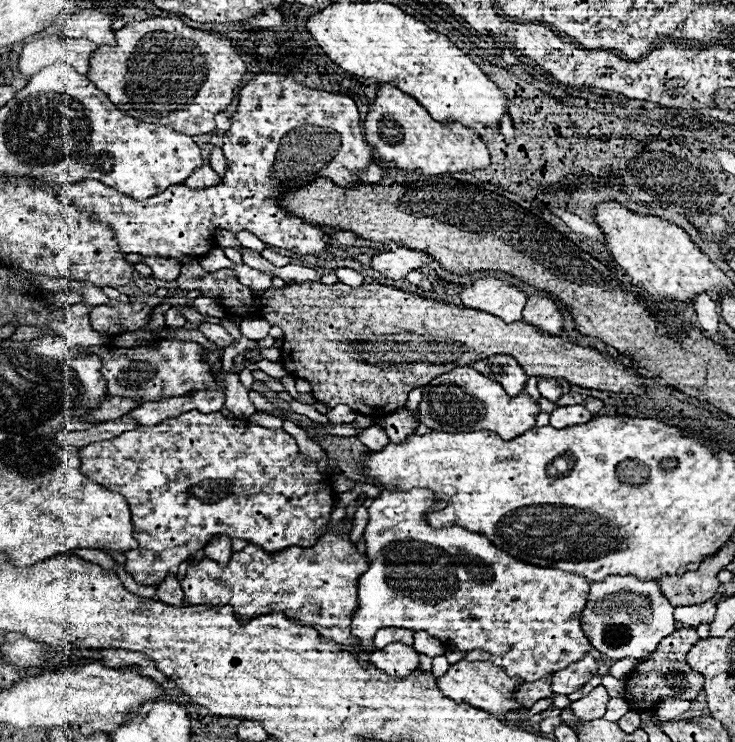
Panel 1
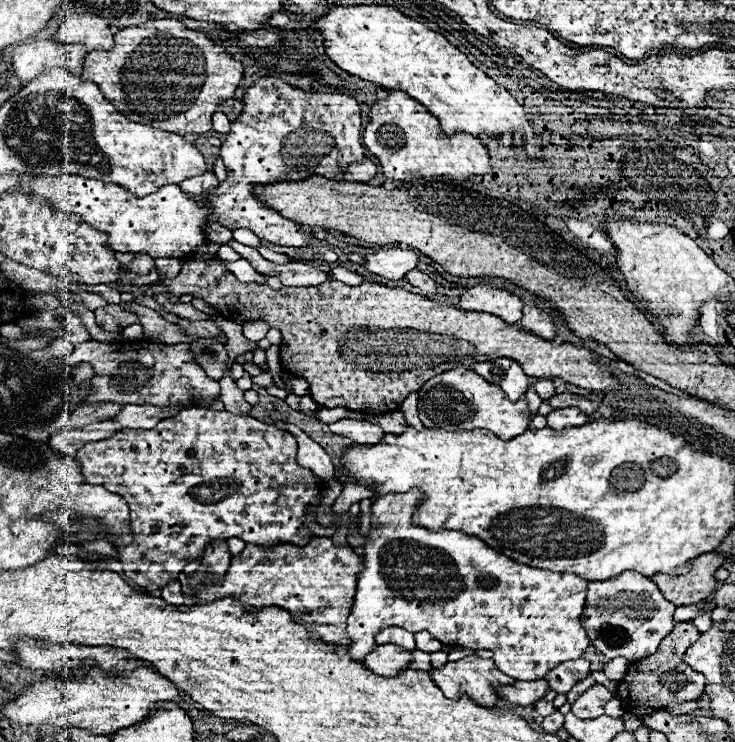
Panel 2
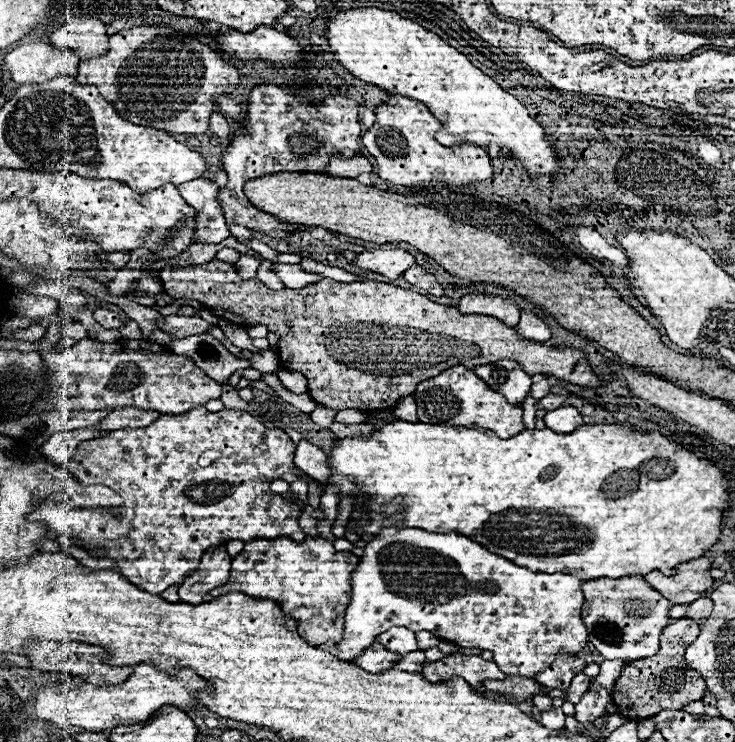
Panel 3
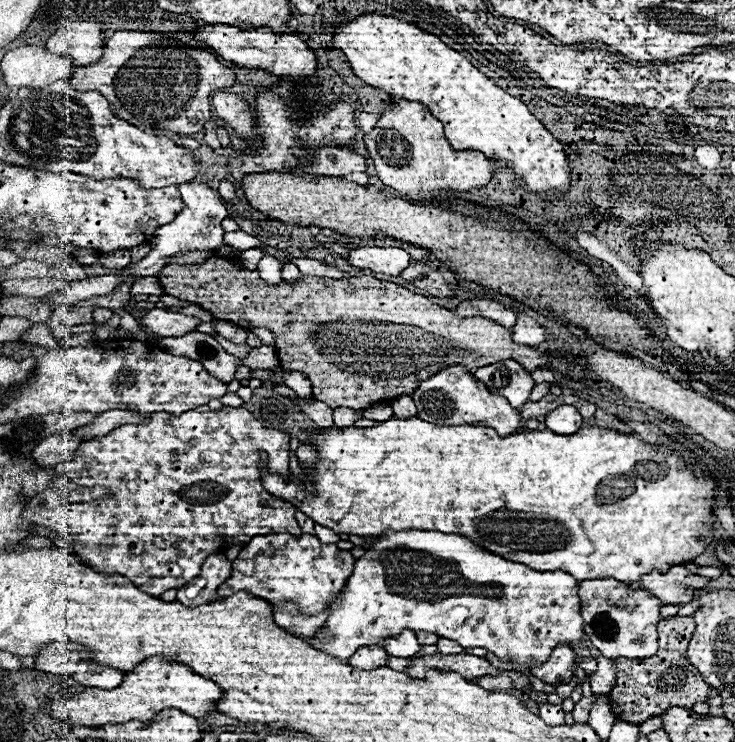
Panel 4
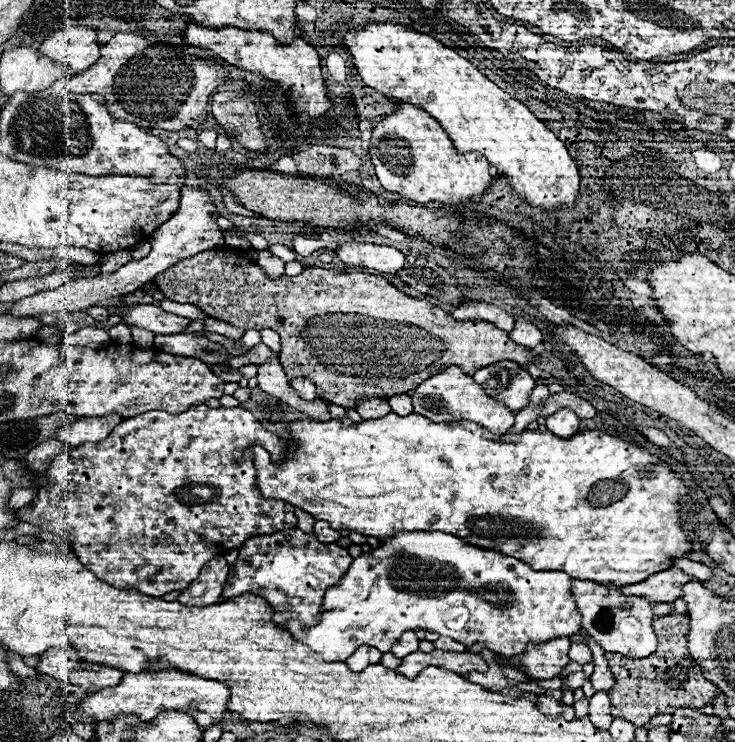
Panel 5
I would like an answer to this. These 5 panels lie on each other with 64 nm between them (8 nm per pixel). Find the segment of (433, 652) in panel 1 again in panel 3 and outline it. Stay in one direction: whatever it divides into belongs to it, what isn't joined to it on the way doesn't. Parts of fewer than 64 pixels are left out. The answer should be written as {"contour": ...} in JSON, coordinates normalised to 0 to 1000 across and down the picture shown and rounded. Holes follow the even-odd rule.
{"contour":[[[566,852],[566,863],[569,863],[569,873],[571,876],[590,873],[599,865],[599,860],[596,857],[588,857],[588,852]]]}

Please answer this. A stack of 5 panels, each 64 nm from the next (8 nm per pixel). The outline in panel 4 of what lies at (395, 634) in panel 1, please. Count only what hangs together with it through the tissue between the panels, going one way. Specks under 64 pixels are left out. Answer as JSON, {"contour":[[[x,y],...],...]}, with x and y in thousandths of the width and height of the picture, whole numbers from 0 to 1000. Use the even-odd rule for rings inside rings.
{"contour":[[[561,849],[544,852],[544,857],[536,857],[533,863],[525,863],[525,879],[539,887],[558,887],[571,876],[571,868]]]}

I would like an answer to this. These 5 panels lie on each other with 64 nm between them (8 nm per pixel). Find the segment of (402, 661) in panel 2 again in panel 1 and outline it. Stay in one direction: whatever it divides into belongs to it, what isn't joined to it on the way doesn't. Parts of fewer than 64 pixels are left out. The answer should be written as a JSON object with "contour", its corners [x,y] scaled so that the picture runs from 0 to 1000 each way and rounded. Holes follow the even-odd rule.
{"contour":[[[528,868],[501,884],[501,892],[531,911],[555,911],[569,900],[569,879],[550,873],[550,868]]]}

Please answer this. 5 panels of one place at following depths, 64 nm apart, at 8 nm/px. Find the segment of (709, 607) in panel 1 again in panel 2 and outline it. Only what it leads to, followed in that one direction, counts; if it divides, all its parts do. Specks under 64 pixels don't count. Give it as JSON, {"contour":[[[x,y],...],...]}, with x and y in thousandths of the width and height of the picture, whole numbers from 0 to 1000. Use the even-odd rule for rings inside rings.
{"contour":[[[941,814],[941,817],[922,817],[917,822],[917,836],[920,838],[925,838],[925,836],[941,836],[947,827],[950,827],[947,814]]]}

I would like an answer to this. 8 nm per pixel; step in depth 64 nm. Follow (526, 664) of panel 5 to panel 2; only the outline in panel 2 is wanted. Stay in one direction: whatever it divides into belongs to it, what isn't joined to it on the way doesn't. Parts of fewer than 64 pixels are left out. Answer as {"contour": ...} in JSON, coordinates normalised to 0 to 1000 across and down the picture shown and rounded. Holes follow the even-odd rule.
{"contour":[[[786,887],[786,889],[773,889],[759,895],[740,911],[740,916],[746,916],[748,930],[759,935],[770,935],[786,916],[797,914],[800,906],[803,906],[803,892],[795,887]]]}

